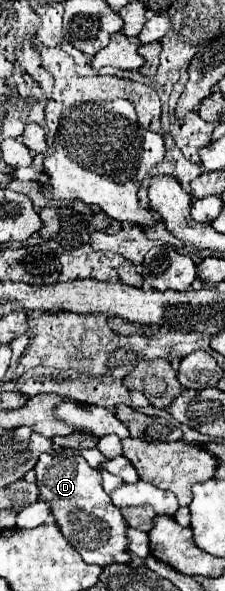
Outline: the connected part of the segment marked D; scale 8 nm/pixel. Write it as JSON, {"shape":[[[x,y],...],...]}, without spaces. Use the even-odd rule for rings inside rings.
{"shape":[[[63,451],[61,455],[43,453],[35,465],[37,487],[41,499],[51,507],[57,527],[61,527],[63,537],[79,551],[85,563],[93,565],[111,565],[111,563],[127,563],[127,523],[121,517],[121,511],[111,503],[111,497],[101,487],[101,475],[97,469],[89,467],[89,463],[75,455],[77,451]]]}

